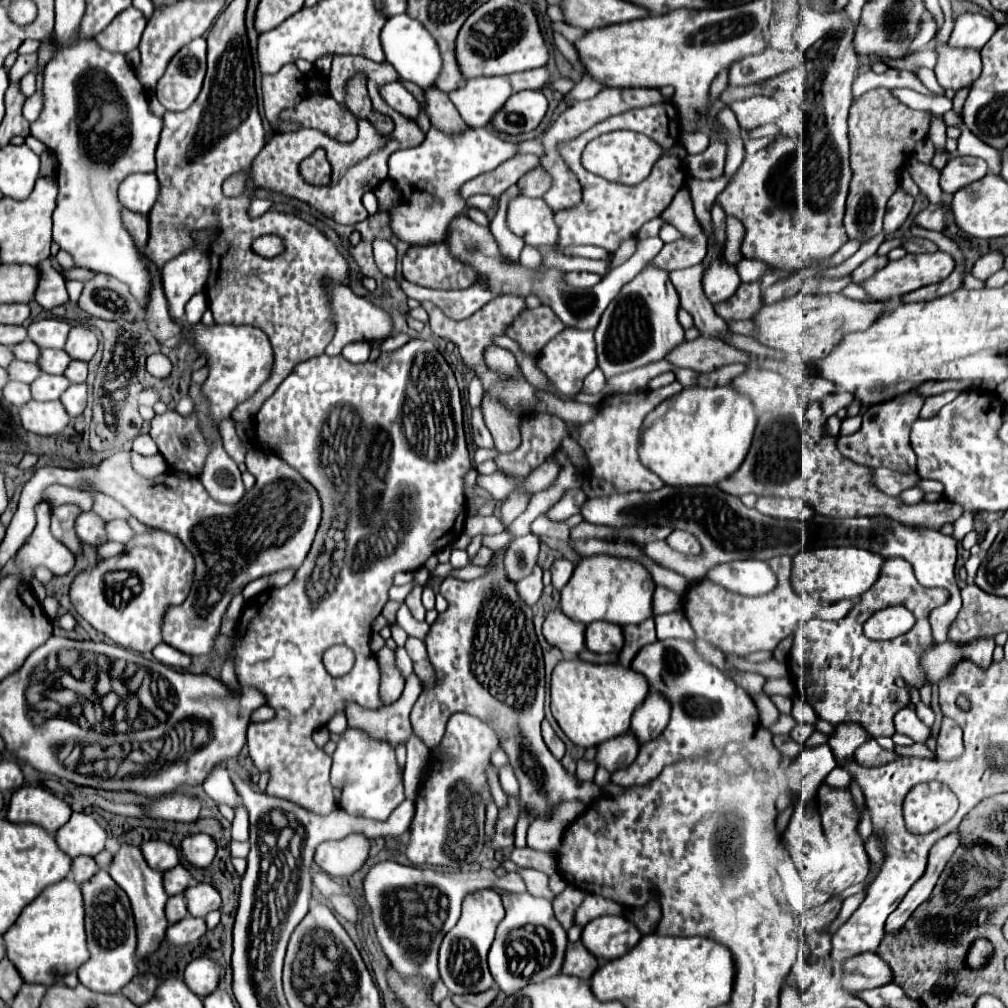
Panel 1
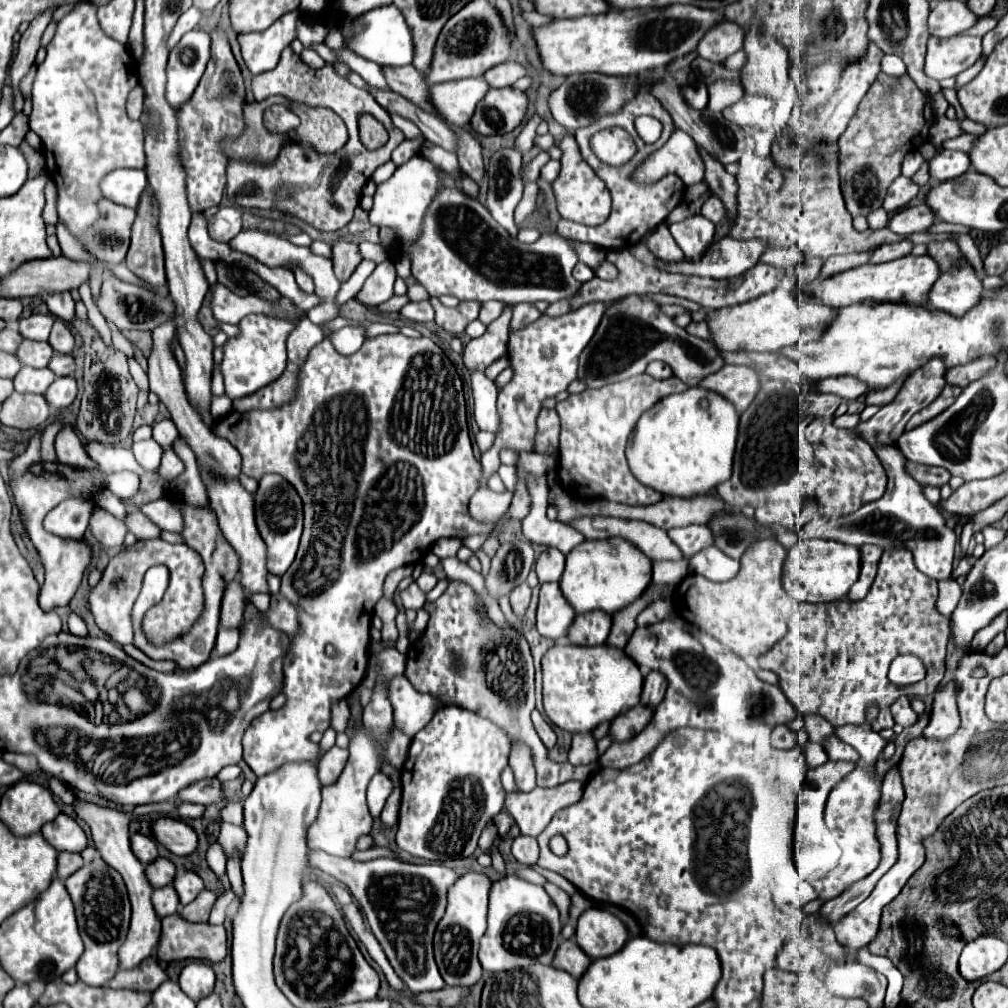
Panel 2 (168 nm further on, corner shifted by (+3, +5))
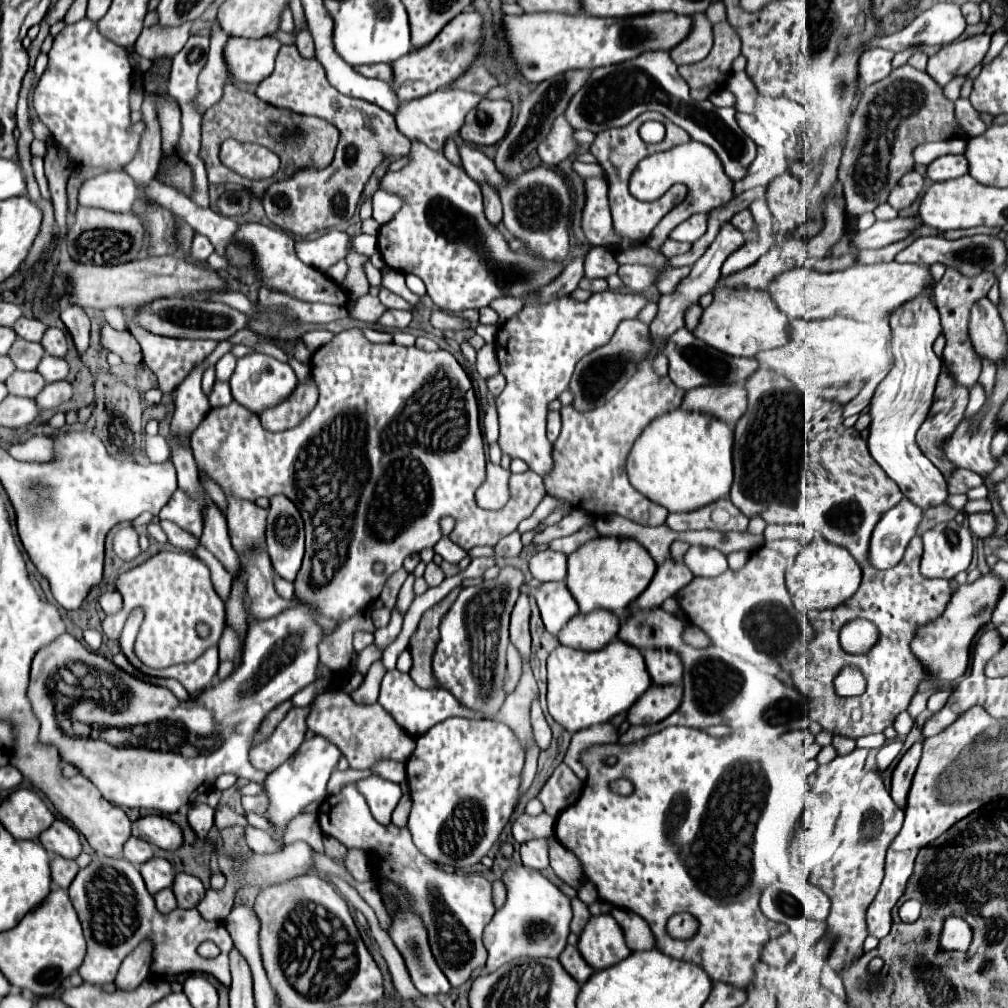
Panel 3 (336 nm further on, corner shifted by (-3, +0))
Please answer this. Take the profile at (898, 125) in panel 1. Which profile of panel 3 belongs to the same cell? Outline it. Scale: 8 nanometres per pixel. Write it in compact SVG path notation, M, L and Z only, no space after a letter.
M905 64L901 68L895 68L887 78L869 86L863 92L859 106L851 118L847 144L839 166L839 182L843 184L847 212L853 218L857 218L865 212L873 212L879 204L885 204L895 184L907 172L913 170L913 150L923 142L947 140L953 136L959 136L955 114L953 114L953 102L943 96L941 86L937 86L927 72L919 72L909 64Z

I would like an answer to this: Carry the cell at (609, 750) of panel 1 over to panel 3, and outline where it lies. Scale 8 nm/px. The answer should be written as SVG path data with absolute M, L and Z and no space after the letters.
M663 686L663 688L649 688L639 700L637 704L629 710L627 714L627 722L631 726L639 726L639 724L657 724L663 718L667 718L671 712L675 712L675 708L681 702L681 686Z

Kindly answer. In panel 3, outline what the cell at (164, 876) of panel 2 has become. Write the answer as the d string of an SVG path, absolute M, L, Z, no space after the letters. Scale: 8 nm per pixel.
M151 858L147 864L139 866L139 872L151 894L157 894L163 888L169 888L175 880L175 872L165 858Z

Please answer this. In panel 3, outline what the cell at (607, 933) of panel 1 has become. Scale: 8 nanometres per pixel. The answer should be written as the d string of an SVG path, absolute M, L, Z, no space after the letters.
M611 914L591 916L579 936L577 948L587 964L591 964L591 968L595 970L609 968L611 964L617 964L631 954L623 930Z

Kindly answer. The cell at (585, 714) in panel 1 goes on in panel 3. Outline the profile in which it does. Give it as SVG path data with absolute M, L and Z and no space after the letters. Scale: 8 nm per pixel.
M615 638L597 652L555 648L547 658L547 706L555 722L575 734L593 724L609 722L613 716L627 712L651 686L649 672L641 650Z

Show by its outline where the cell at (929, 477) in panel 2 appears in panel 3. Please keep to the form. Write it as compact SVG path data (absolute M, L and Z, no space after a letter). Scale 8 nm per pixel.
M953 470L947 476L947 492L949 494L965 494L967 490L981 486L983 478L971 470Z

